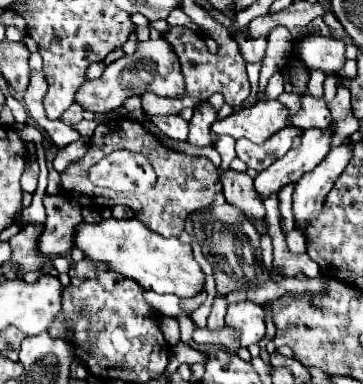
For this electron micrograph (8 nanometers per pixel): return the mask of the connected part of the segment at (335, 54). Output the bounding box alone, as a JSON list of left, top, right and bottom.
[298,34,346,74]

